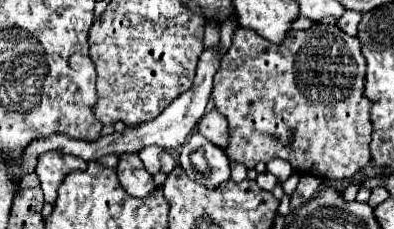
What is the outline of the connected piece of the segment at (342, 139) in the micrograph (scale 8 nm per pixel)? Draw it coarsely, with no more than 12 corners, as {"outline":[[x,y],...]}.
{"outline":[[238,26],[214,76],[226,156],[320,180],[370,162],[360,42]]}

